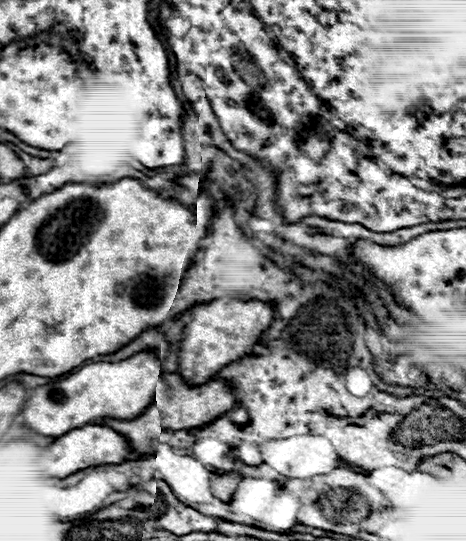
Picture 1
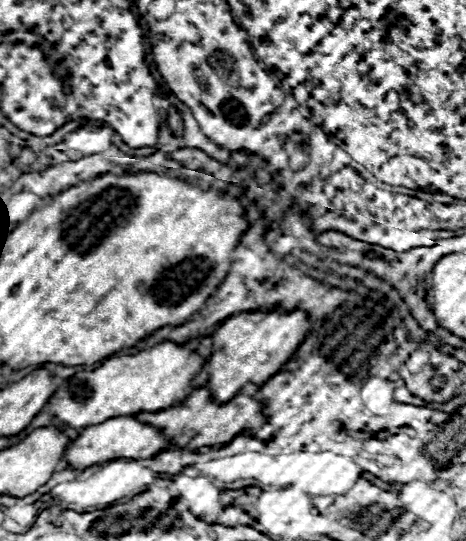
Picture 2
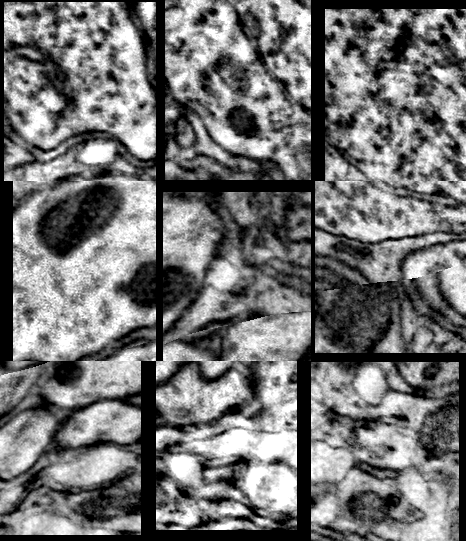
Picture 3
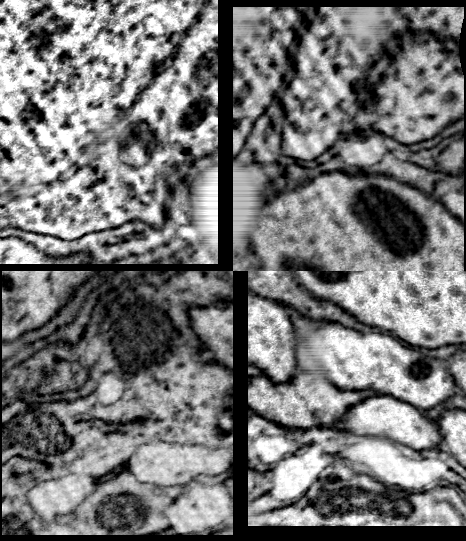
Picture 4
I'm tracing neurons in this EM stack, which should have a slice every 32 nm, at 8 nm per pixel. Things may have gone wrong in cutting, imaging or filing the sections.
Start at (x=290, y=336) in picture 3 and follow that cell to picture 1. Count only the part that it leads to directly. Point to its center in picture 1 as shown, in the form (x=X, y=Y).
(x=224, y=332)

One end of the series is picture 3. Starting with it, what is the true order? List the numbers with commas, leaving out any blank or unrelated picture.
3, 2, 4, 1

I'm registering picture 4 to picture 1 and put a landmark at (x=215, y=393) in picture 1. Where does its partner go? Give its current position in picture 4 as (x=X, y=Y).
(x=265, y=391)

